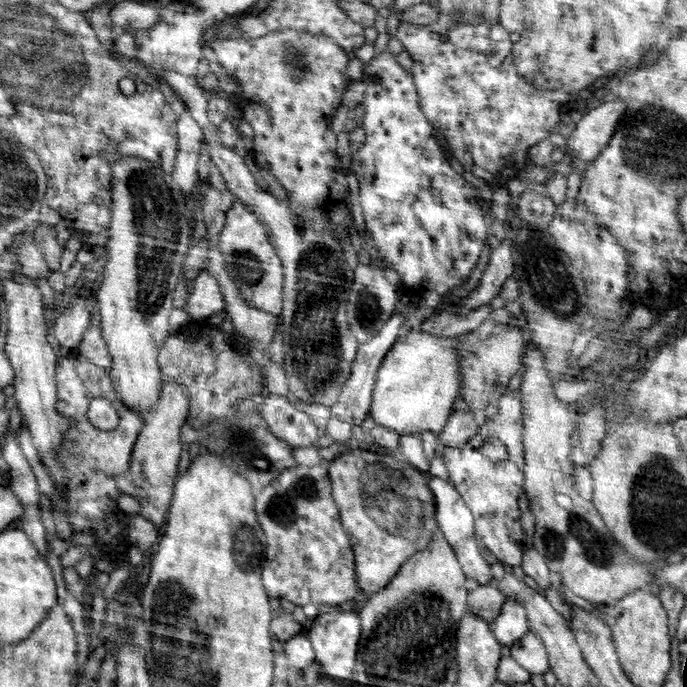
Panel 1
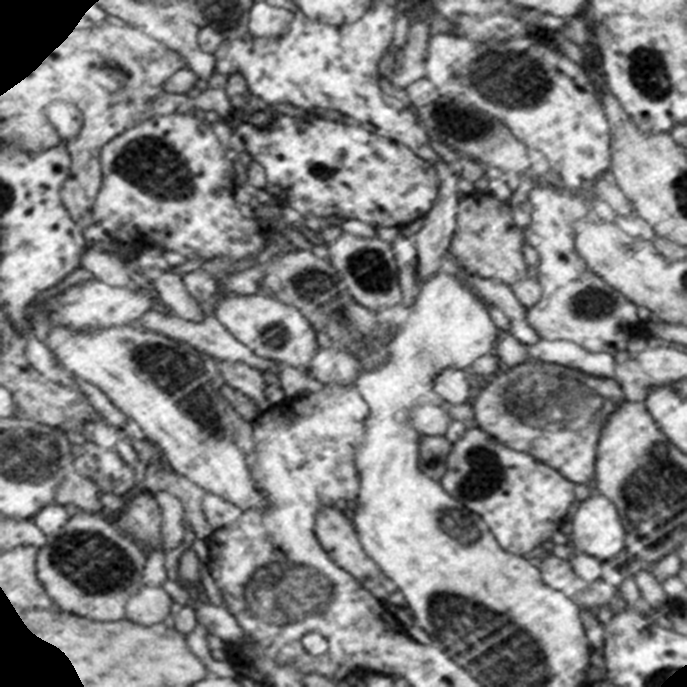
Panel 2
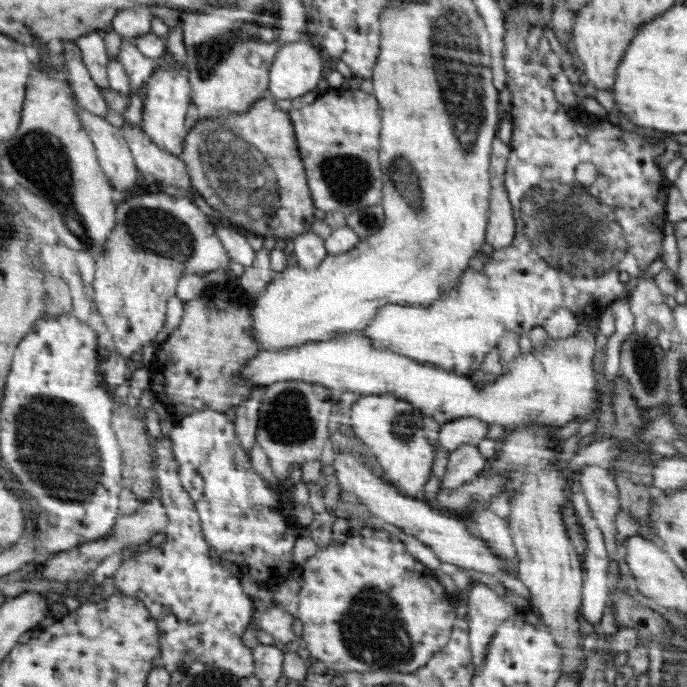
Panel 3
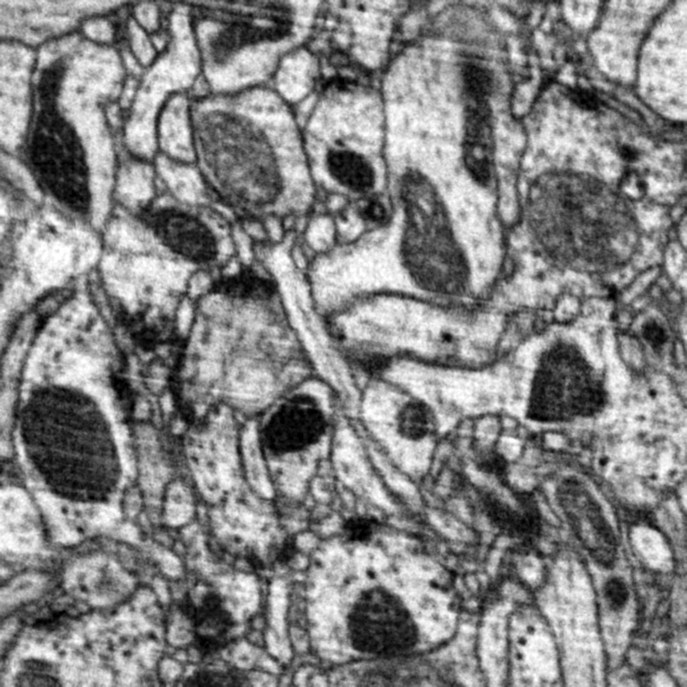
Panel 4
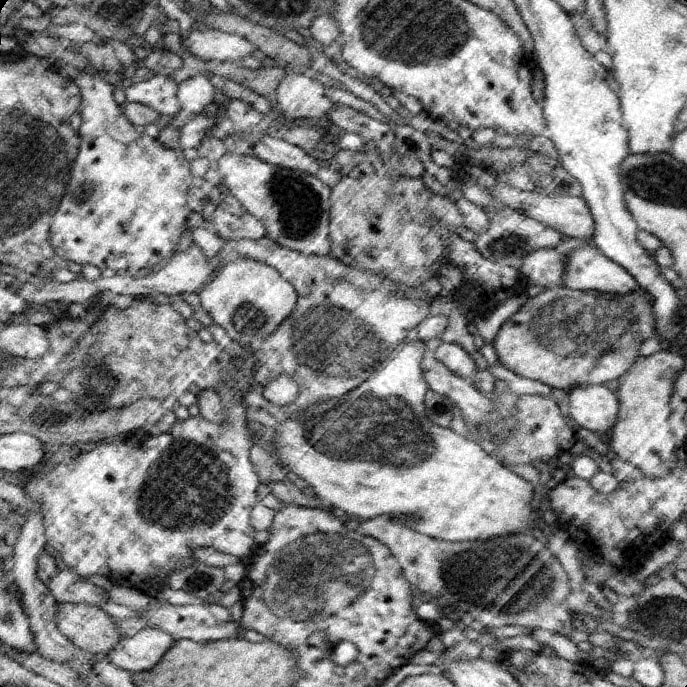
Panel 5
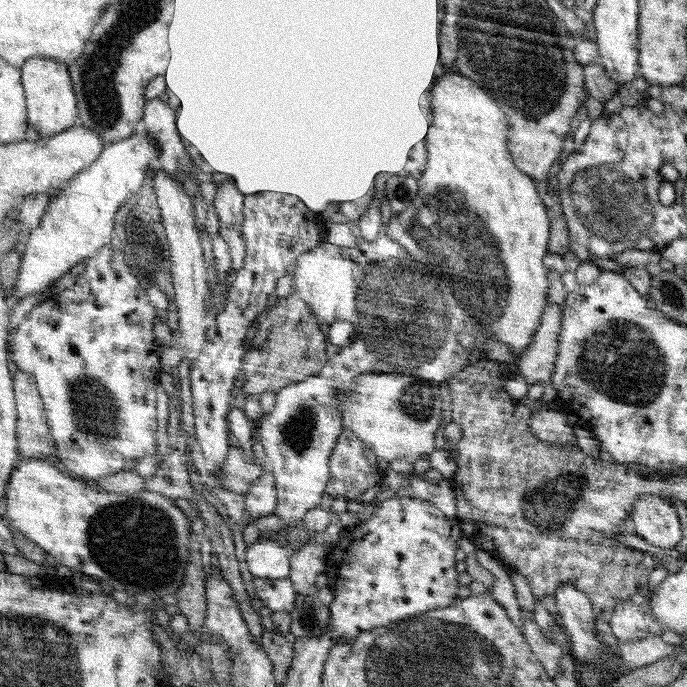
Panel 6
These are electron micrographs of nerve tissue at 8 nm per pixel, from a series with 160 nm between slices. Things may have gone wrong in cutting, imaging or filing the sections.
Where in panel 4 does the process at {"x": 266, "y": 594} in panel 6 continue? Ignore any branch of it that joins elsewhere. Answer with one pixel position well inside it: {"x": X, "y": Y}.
{"x": 278, "y": 642}

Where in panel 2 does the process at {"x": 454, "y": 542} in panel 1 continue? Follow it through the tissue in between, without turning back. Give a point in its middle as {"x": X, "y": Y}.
{"x": 602, "y": 365}

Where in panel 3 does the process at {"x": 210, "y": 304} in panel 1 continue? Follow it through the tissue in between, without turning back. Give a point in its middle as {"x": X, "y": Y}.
{"x": 455, "y": 433}

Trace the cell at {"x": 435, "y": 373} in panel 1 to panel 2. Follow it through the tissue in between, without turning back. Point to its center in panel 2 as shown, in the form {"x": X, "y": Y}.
{"x": 490, "y": 611}

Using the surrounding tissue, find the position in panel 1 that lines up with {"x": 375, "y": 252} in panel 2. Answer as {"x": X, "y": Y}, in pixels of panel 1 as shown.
{"x": 388, "y": 283}

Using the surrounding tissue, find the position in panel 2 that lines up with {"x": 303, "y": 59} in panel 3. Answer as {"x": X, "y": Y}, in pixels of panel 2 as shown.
{"x": 601, "y": 531}

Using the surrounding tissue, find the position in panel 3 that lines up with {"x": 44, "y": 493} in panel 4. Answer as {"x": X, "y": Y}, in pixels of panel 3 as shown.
{"x": 32, "y": 498}

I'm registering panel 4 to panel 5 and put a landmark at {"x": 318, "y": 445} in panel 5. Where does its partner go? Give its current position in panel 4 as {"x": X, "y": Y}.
{"x": 471, "y": 293}

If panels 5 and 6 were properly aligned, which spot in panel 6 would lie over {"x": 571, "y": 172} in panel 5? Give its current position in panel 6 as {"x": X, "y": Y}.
{"x": 134, "y": 202}

